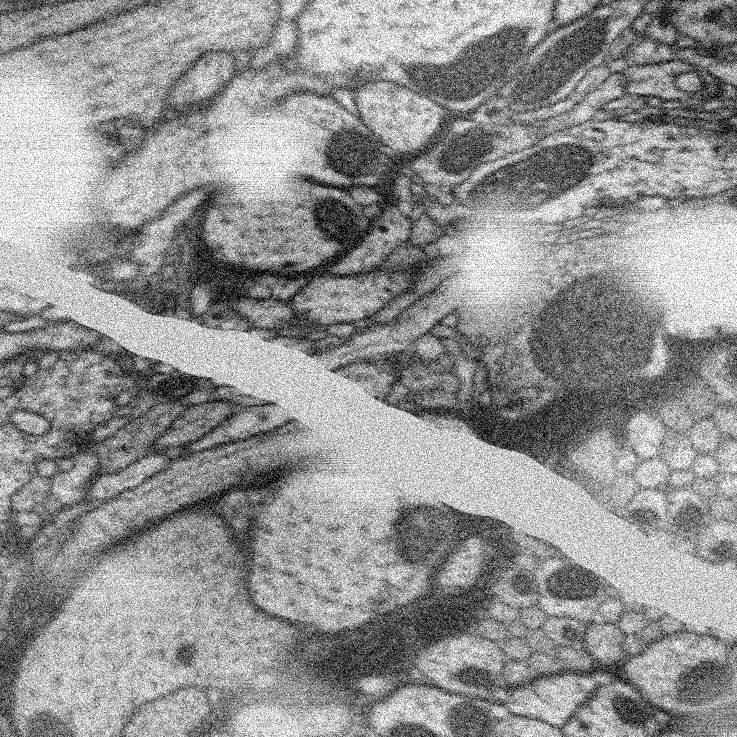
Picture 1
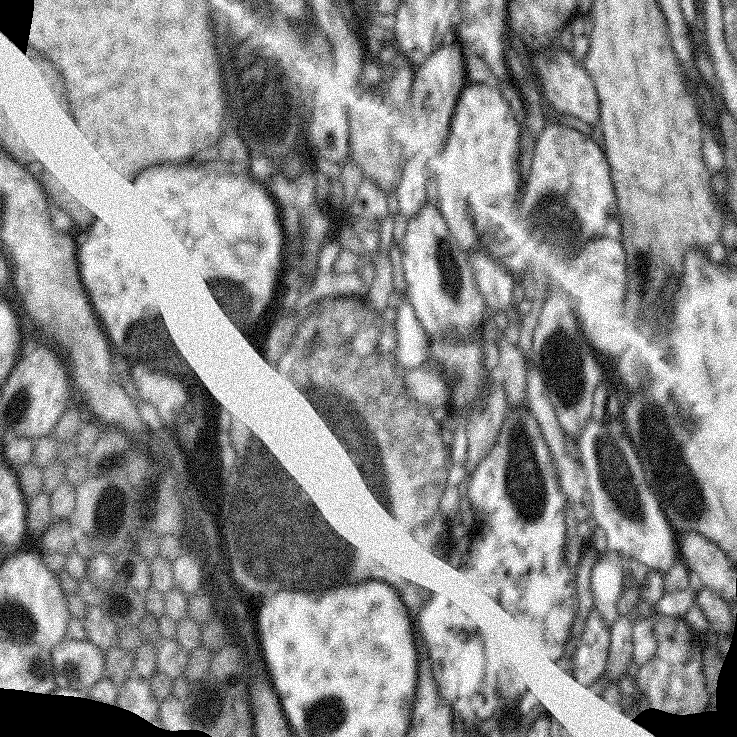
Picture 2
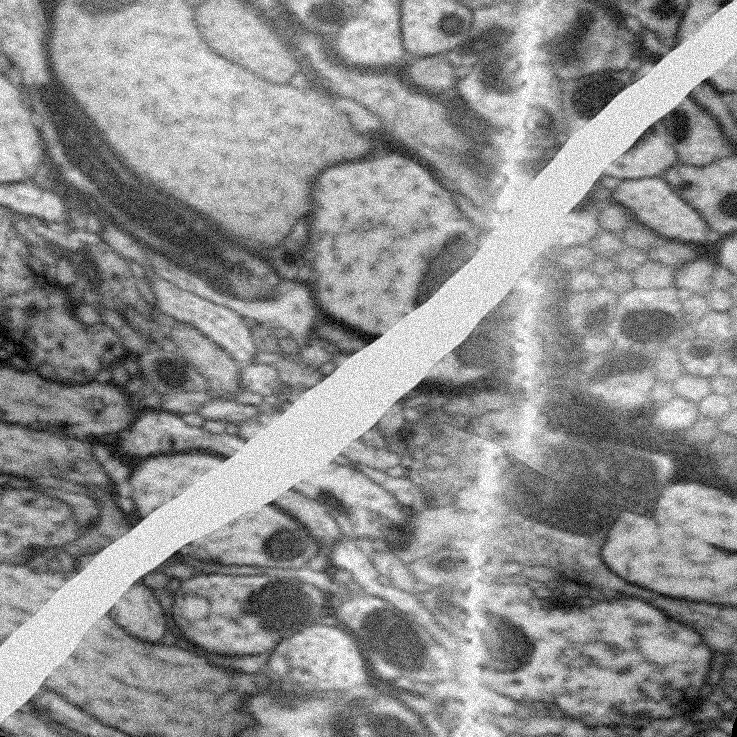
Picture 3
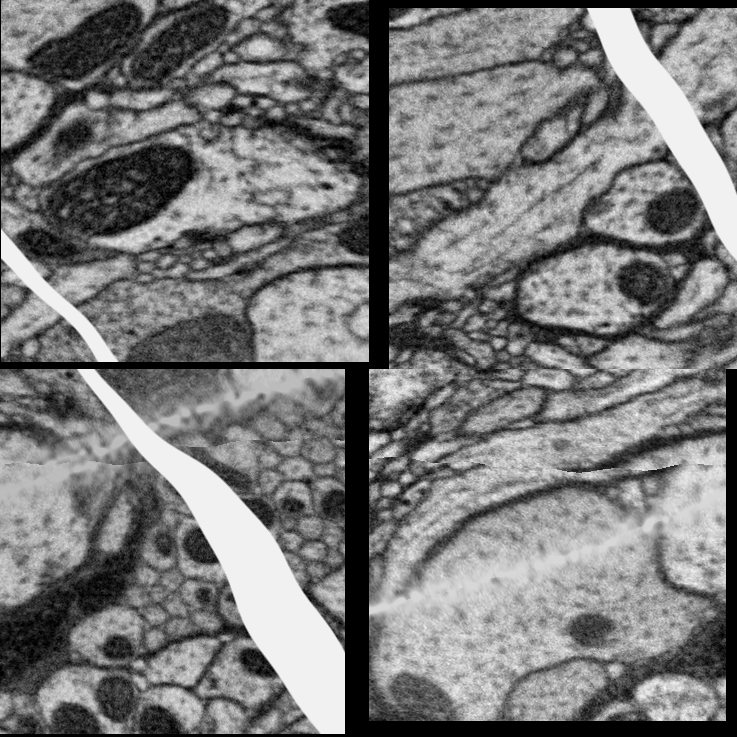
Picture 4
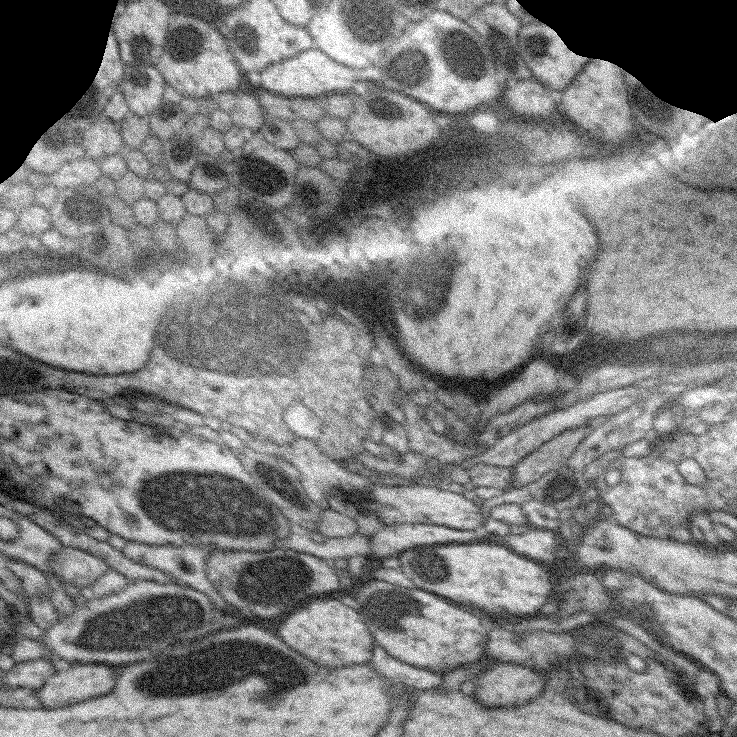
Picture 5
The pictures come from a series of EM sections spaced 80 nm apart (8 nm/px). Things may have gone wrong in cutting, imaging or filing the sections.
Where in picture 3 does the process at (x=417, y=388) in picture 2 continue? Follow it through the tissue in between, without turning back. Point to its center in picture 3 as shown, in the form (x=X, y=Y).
(x=436, y=525)

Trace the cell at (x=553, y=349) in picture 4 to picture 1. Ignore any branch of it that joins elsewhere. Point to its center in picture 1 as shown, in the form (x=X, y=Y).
(x=271, y=315)

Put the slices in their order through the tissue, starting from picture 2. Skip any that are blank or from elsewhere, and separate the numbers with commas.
2, 3, 5, 1, 4

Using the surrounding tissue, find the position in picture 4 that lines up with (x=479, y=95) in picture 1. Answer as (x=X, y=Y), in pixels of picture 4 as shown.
(x=96, y=70)

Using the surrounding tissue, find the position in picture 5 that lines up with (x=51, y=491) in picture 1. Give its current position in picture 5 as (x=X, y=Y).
(x=709, y=405)

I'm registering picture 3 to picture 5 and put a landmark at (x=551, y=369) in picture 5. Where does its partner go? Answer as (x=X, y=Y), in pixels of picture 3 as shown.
(x=279, y=297)

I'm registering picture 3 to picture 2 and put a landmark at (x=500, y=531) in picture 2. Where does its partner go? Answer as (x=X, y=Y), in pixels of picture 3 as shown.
(x=547, y=627)

